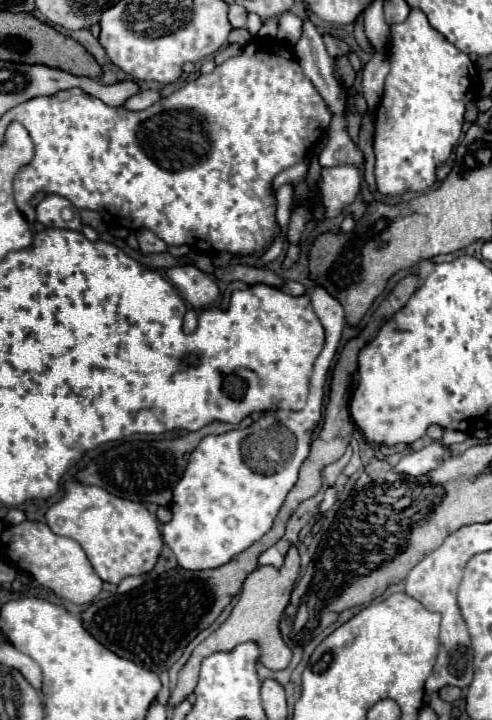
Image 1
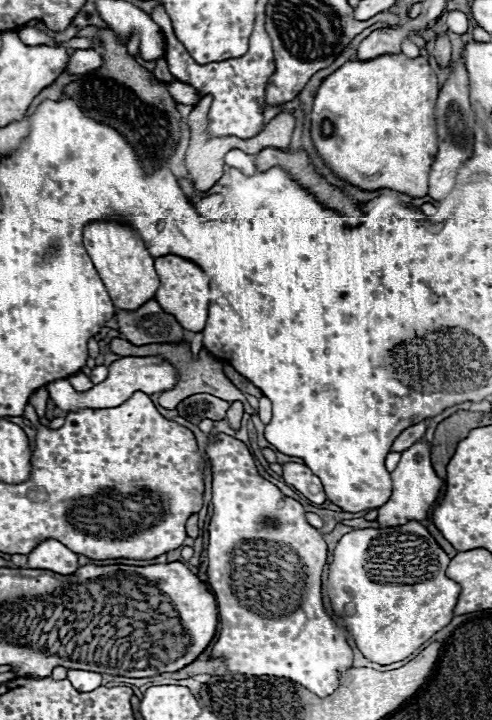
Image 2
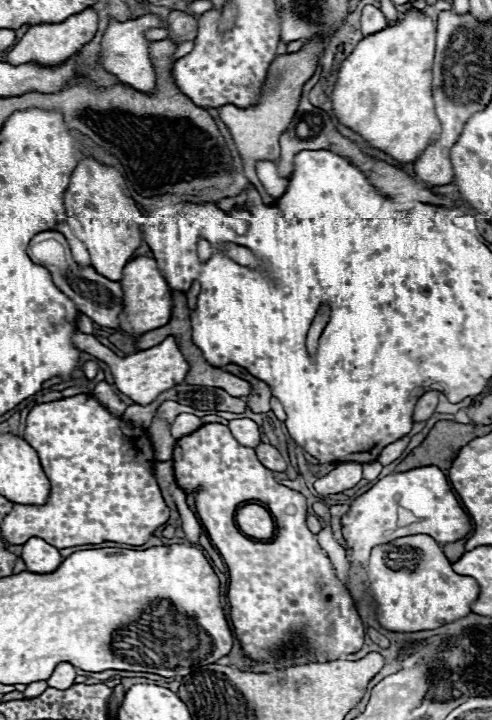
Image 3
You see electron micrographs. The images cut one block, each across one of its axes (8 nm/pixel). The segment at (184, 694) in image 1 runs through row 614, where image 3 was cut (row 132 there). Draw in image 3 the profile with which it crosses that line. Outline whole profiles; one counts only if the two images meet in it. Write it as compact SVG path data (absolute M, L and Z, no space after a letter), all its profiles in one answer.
M310 40L304 44L304 50L294 52L294 54L286 54L286 56L278 56L272 62L270 74L268 74L268 82L264 84L260 98L254 106L248 108L238 108L234 104L224 104L218 108L220 112L220 120L226 124L226 128L230 130L230 136L238 148L238 154L242 158L242 170L246 174L246 178L258 186L262 198L266 204L272 202L272 198L264 192L262 184L256 178L256 170L254 164L256 160L278 160L280 158L280 146L278 146L278 138L280 134L288 128L288 124L294 118L294 112L298 108L298 100L302 94L302 86L312 78L316 64L318 64L318 54L326 48L326 42L320 40Z

